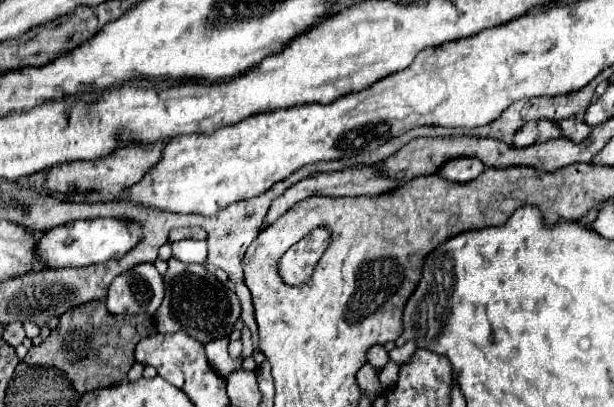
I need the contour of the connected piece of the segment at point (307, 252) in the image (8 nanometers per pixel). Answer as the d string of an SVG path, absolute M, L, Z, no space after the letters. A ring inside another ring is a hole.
M326 227L314 229L312 235L306 235L302 241L292 245L278 261L278 275L282 275L282 281L290 285L310 281L314 265L320 261L326 245L330 245L330 231Z

